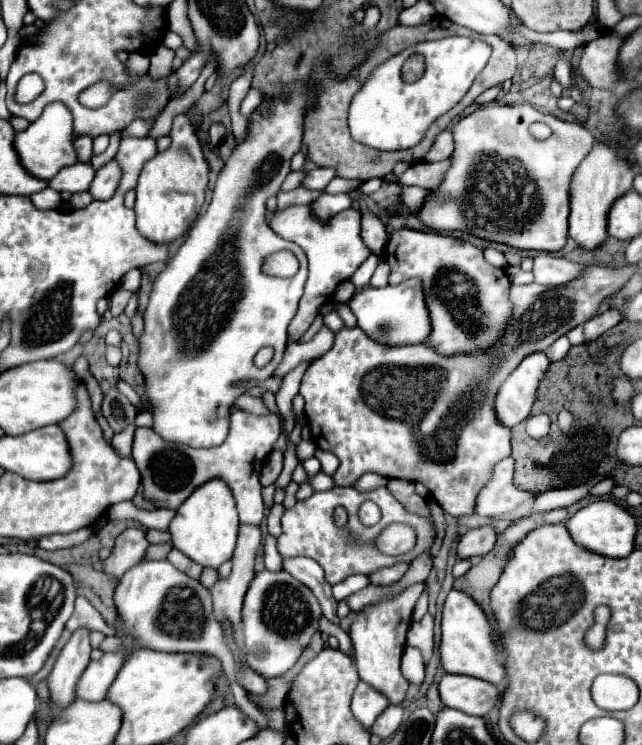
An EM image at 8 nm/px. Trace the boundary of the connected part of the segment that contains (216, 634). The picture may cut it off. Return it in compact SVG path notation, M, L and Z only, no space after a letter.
M141 559L135 567L131 567L119 581L117 591L115 591L115 605L119 611L119 617L123 619L123 629L117 629L117 635L133 635L139 641L139 647L149 647L155 651L187 651L187 653L211 653L215 655L221 665L225 675L229 677L229 685L237 707L245 715L255 721L261 729L269 727L268 720L263 713L248 699L245 689L238 683L235 683L235 659L229 647L225 645L221 625L213 617L211 611L211 595L209 591L195 579L189 579L185 573L177 571L167 559Z

